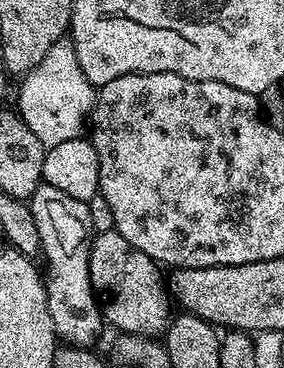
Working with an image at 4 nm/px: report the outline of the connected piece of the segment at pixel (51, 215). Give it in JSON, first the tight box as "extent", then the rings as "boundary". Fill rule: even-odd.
{"extent":[30,182,106,346],"boundary":[[[42,182],[32,195],[30,207],[38,226],[42,260],[48,263],[44,289],[56,335],[68,346],[92,346],[106,328],[106,321],[90,282],[90,246],[94,233],[87,203]]]}

